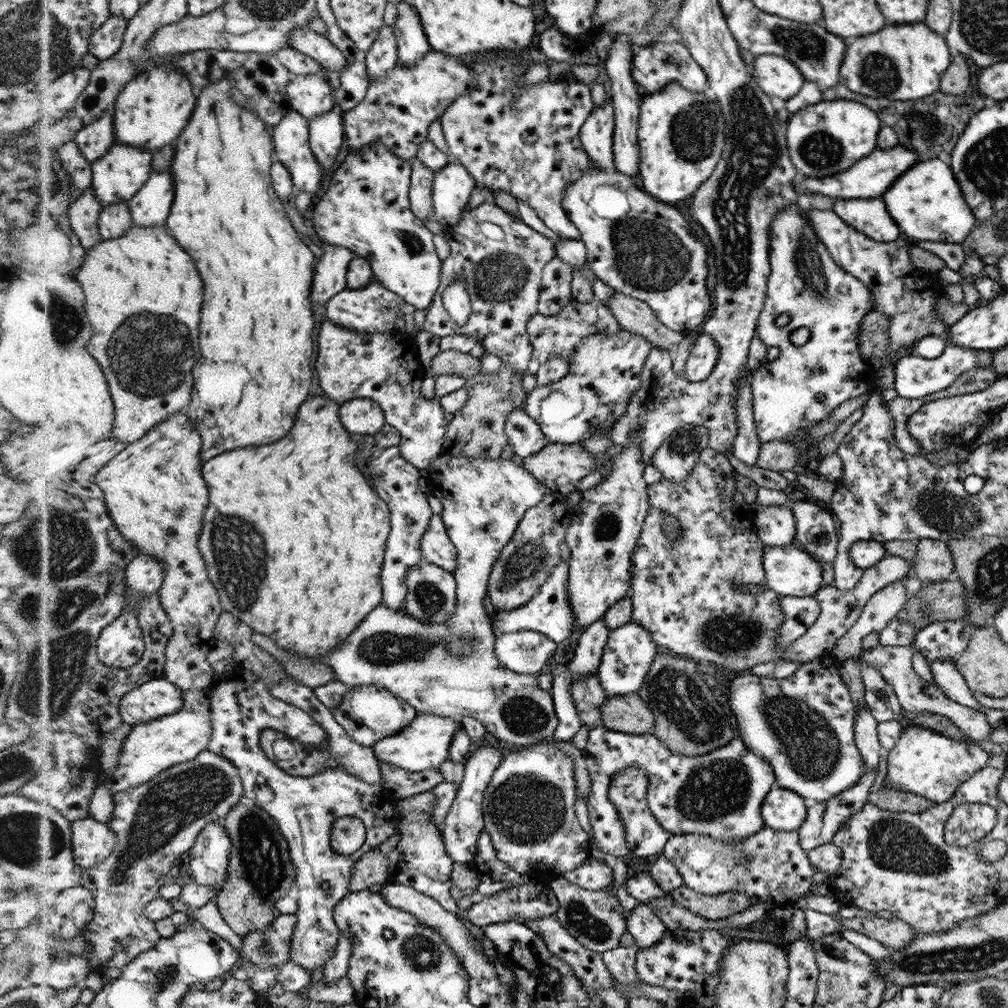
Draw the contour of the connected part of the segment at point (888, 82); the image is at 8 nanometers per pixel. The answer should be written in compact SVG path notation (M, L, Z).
M925 21L888 23L878 33L847 42L840 80L852 92L867 97L887 98L889 101L918 100L930 97L939 90L943 74L949 68L950 52L946 40L943 35L936 34Z

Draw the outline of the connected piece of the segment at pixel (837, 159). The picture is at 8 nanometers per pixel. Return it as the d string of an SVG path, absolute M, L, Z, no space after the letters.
M834 99L833 101L820 101L816 104L798 109L798 112L789 115L786 122L787 139L789 150L791 151L792 162L795 169L799 170L806 177L824 178L832 177L842 173L858 164L864 156L870 156L878 148L878 130L882 120L865 104L856 101L843 101Z

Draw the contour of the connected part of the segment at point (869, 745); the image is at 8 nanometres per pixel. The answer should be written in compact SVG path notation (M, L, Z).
M868 705L856 713L856 743L867 765L867 772L874 772L878 768L880 756L884 753L884 748L879 744L877 723Z

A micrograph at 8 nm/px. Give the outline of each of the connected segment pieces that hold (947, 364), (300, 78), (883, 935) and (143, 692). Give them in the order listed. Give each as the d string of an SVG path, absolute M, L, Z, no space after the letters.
M943 338L946 347L943 353L934 359L928 359L909 354L895 362L895 385L899 397L906 399L918 399L928 396L933 392L945 390L967 370L990 366L993 359L993 352L986 350L966 349L956 346L956 343Z
M292 74L287 89L293 110L308 120L336 110L334 91L323 74Z
M862 913L852 919L838 917L842 929L855 930L874 940L878 940L888 949L901 949L911 944L915 938L915 930L911 923L892 917L884 919L876 915Z
M160 679L147 682L123 697L123 720L132 726L176 714L186 707L183 687Z

